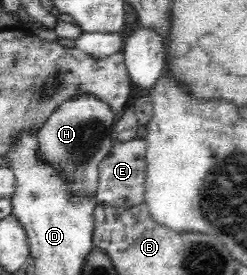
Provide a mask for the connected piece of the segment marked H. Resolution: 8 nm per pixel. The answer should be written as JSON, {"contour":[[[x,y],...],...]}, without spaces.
{"contour":[[[79,95],[58,105],[37,132],[37,140],[41,140],[45,157],[49,157],[49,161],[57,161],[61,169],[69,169],[69,173],[72,173],[72,181],[69,181],[72,197],[96,199],[99,164],[109,155],[115,142],[112,133],[113,115],[107,102],[92,95]]]}

